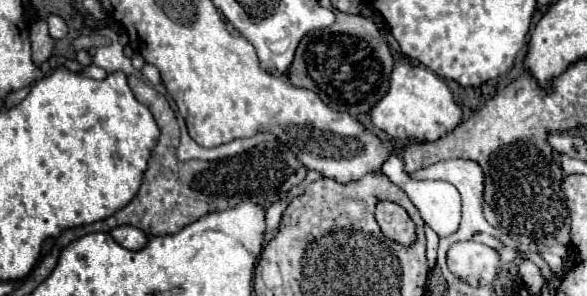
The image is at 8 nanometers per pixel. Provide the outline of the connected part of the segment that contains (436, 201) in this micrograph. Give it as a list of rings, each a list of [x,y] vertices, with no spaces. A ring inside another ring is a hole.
[[[390,155],[390,159],[384,163],[382,171],[392,183],[396,183],[410,197],[410,201],[418,207],[422,219],[438,233],[438,237],[448,237],[448,235],[458,231],[458,225],[460,225],[460,195],[458,195],[458,189],[454,185],[450,185],[446,181],[420,181],[420,179],[414,179],[412,175],[406,173],[404,161],[398,159],[396,155]]]

